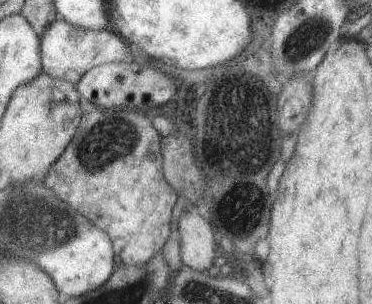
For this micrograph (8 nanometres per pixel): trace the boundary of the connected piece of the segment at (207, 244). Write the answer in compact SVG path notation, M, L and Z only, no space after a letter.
M185 210L180 218L182 234L182 262L199 271L208 271L216 258L216 243L213 226L195 210Z

